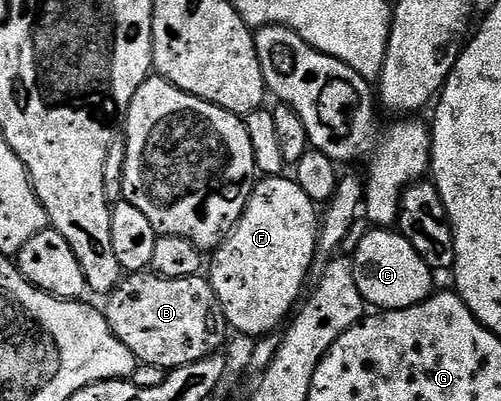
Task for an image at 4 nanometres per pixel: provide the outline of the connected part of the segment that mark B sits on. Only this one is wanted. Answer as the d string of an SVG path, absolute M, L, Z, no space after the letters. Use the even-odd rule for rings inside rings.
M148 270L128 274L114 291L107 293L106 300L104 319L118 342L131 350L140 364L165 370L181 368L217 355L230 335L222 306L203 275L165 280Z

